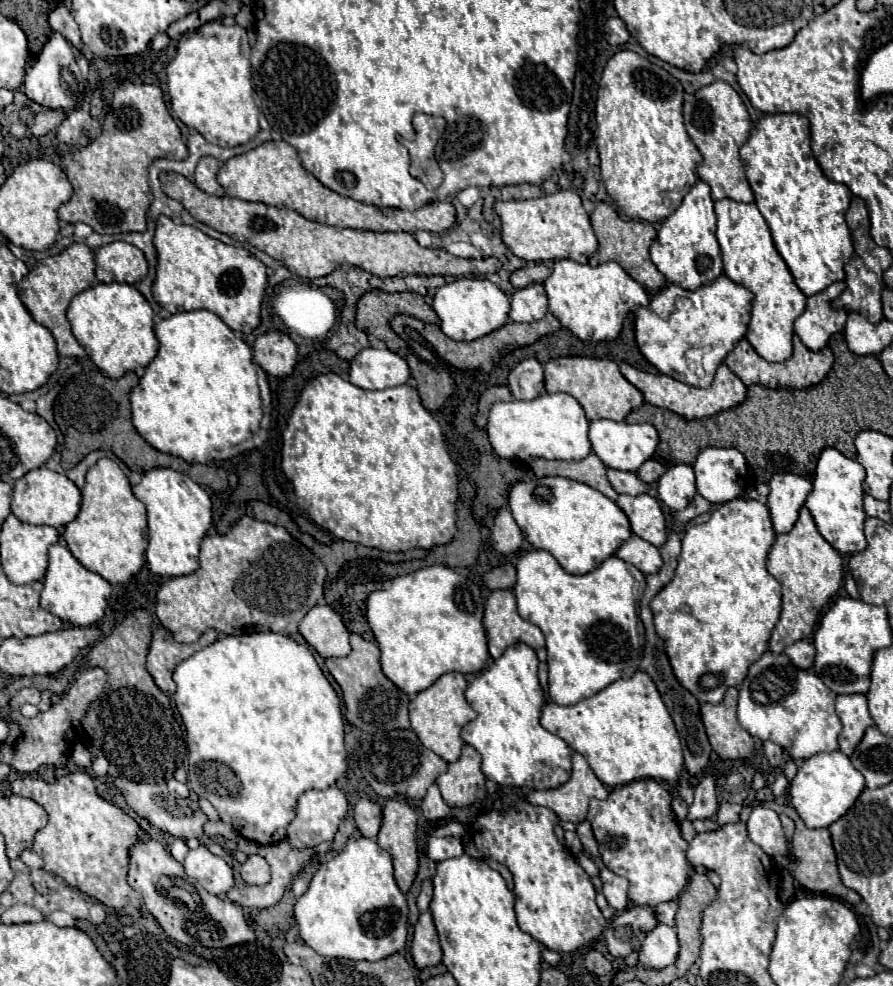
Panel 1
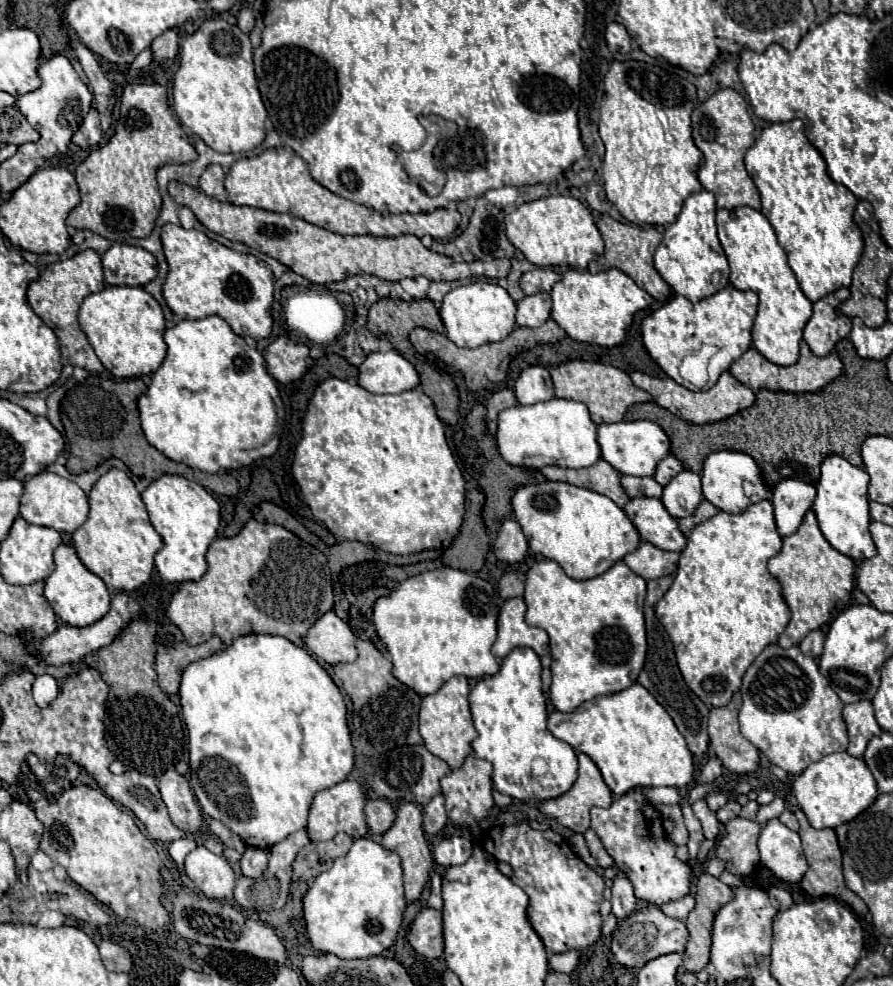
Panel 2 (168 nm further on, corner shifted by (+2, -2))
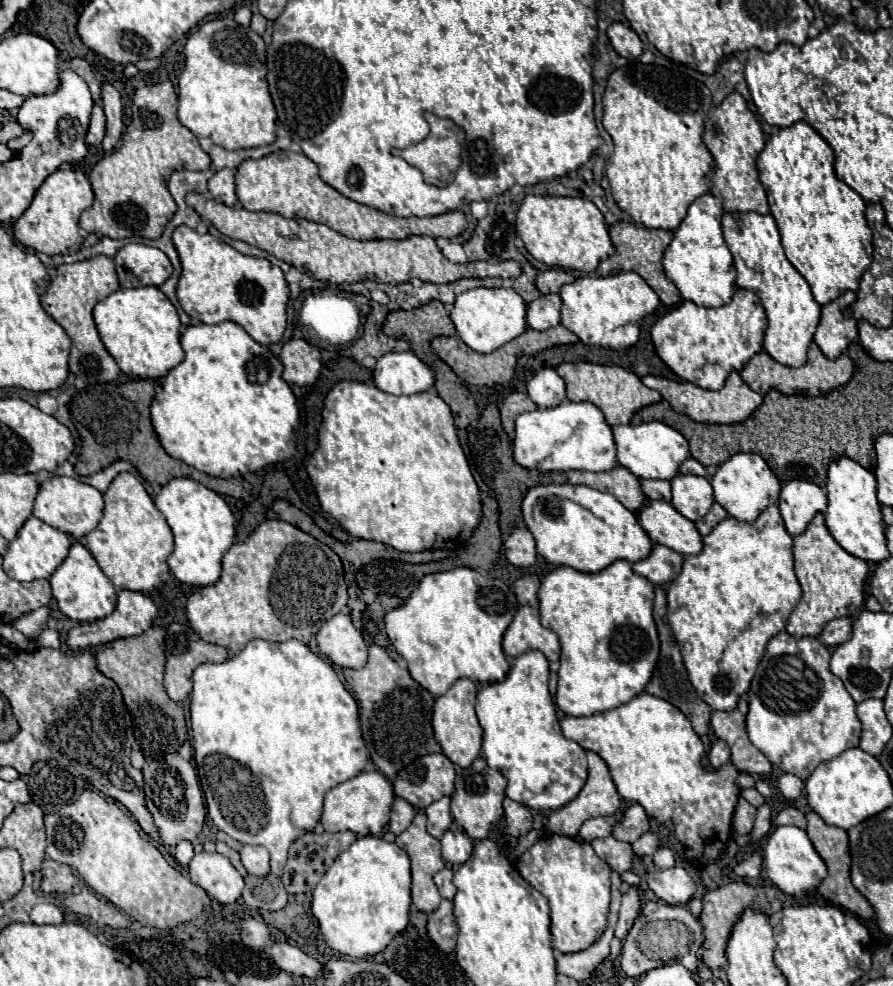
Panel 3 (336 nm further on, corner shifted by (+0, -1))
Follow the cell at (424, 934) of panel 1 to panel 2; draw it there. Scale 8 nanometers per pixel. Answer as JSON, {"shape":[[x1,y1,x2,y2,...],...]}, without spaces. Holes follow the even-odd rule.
{"shape":[[420,909,420,913,416,915,410,933,408,933,408,941,412,945,412,949,418,955,424,955,428,959,438,959,442,957,442,913,436,909]]}

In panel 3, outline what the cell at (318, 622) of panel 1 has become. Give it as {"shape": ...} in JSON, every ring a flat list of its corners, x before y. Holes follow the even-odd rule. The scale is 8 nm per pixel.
{"shape":[[336,614,336,618,328,620,318,636,318,648,322,654,330,658,330,662,342,668,362,668,366,664,368,652,362,634,352,626,350,616]]}

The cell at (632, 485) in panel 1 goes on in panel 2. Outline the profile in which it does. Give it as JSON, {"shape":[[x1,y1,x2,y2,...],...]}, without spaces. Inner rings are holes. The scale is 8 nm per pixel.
{"shape":[[620,475,620,483,628,497,660,497,662,485,654,483,652,477,632,477,632,475]]}

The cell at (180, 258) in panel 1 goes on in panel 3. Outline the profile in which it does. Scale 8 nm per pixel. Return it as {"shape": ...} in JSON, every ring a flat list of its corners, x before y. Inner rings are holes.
{"shape":[[178,226,172,234,172,240,182,262,182,276,176,294,190,318,196,318,204,324,232,320,262,346,282,340,286,330,290,288,280,266,270,264,266,258,244,256,212,234,198,234,188,226]]}

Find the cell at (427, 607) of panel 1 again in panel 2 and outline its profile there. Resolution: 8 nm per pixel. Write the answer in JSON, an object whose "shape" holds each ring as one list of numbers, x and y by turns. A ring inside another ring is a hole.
{"shape":[[440,567,408,577,390,595,378,597,374,603,372,621,380,641,386,645,392,659,392,675,424,697,438,691,438,687,450,677,464,675,470,679,478,679,484,675,494,675,494,671,498,671,500,663,490,653,496,641,498,607,500,595,488,581,452,567]]}

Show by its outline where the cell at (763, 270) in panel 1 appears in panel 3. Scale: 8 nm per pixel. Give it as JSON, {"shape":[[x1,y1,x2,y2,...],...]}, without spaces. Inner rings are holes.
{"shape":[[756,212,724,214,724,240,734,256,738,270,736,284,752,290,760,300,768,316,768,330,764,336,764,350,784,366,804,366,808,360,808,346,814,338,820,322,822,306,814,300,812,290,804,276,788,262,774,218]]}

